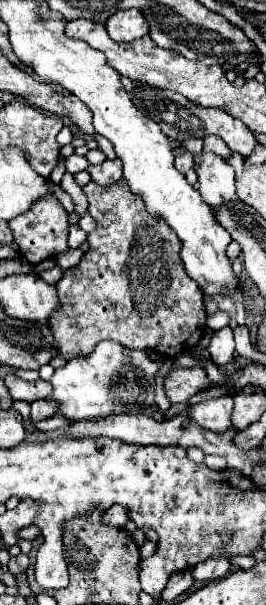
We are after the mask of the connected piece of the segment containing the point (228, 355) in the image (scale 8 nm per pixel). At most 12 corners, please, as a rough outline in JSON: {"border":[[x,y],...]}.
{"border":[[223,327],[213,333],[211,359],[221,367],[233,361],[233,331]]}

